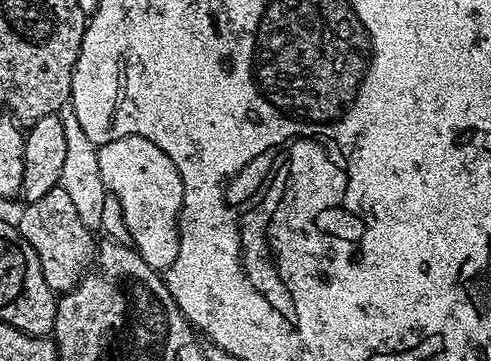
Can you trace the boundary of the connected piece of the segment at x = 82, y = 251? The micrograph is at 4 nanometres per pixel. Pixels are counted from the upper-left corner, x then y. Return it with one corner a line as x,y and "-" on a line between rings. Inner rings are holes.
61,186
50,188
42,200
34,200
23,208
25,210
18,221
20,235
30,244
30,248
34,248
38,264
42,264
42,276
46,276
46,284
50,284
57,295
68,293
93,265
98,249
97,239
92,239
95,238
93,231
82,224
70,196
66,196

